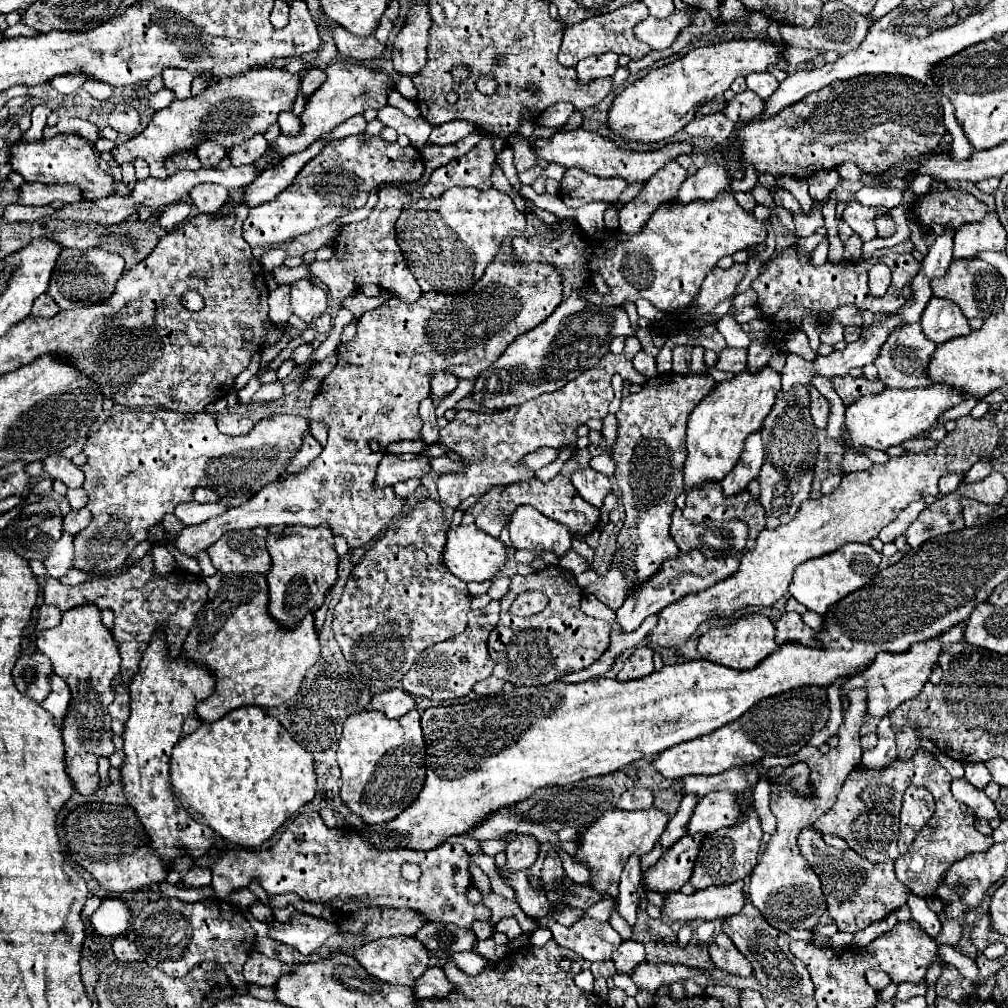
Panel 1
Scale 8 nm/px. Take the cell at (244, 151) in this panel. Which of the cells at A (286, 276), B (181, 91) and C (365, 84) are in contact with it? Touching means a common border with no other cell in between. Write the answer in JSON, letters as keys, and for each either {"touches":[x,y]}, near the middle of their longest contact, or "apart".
{"A":"apart","B":"apart","C":{"touches":[263,153]}}

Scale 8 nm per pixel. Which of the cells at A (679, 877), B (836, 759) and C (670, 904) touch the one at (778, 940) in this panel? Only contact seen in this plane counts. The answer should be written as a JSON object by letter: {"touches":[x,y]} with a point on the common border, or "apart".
{"A":"apart","B":{"touches":[762,916]},"C":{"touches":[737,911]}}

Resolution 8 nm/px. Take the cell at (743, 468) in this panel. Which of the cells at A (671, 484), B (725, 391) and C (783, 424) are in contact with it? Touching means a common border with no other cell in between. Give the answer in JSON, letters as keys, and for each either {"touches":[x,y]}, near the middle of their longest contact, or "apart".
{"A":"apart","B":{"touches":[741,452]},"C":{"touches":[762,453]}}

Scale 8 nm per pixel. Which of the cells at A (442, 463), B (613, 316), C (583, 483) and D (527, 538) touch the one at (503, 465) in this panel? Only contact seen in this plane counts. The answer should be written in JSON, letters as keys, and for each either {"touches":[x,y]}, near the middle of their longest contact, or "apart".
{"A":{"touches":[456,472]},"B":{"touches":[557,389]},"C":"apart","D":"apart"}

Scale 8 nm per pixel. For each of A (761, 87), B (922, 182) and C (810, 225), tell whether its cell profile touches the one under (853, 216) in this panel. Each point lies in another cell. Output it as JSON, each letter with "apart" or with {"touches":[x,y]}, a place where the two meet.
{"A":"apart","B":"apart","C":"apart"}

